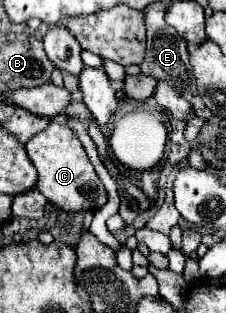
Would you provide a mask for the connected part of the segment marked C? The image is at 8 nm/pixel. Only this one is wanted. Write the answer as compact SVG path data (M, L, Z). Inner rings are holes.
M50 121L50 125L36 133L28 143L26 143L26 153L30 161L34 163L38 171L38 185L36 189L58 209L62 211L88 211L92 207L102 207L106 203L106 189L96 177L96 171L78 141L76 133L60 125L56 121Z

